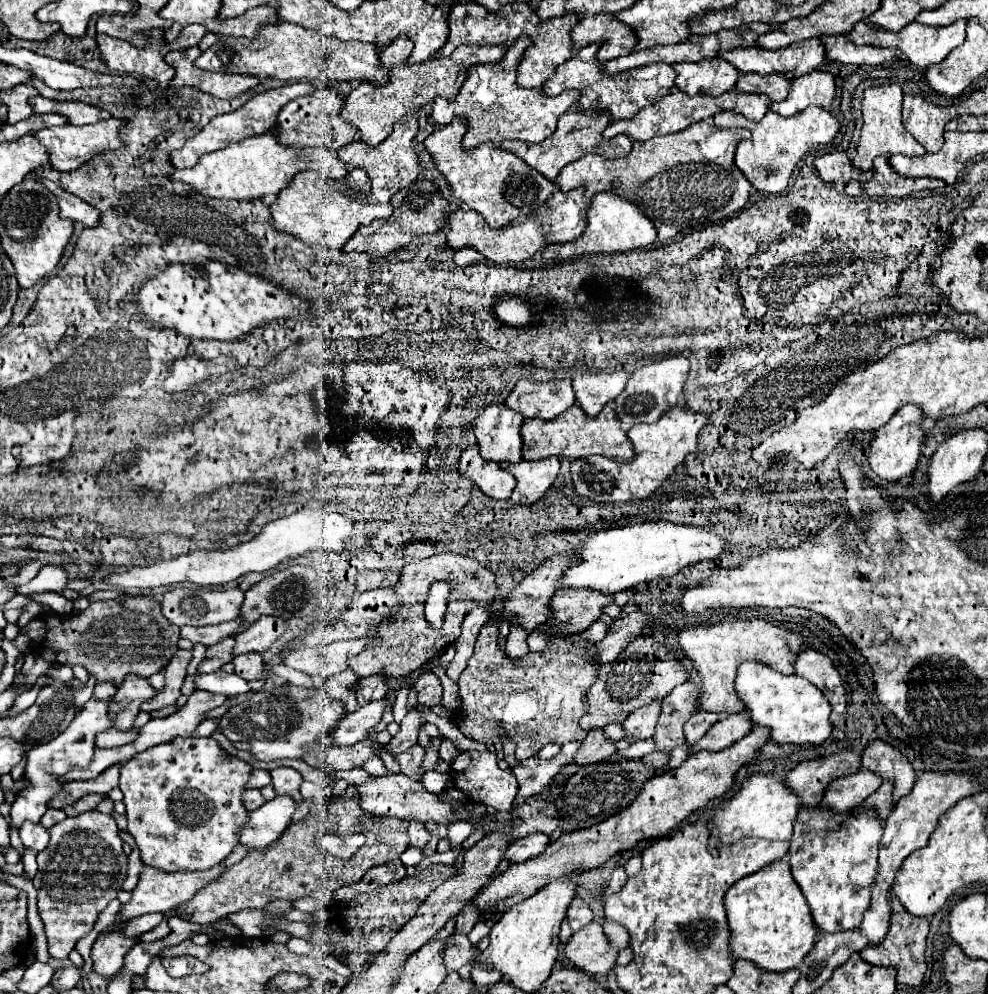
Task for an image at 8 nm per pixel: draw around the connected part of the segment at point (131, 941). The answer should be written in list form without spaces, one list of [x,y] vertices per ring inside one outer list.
[[[110,928],[100,932],[92,944],[92,964],[94,972],[100,976],[112,976],[124,966],[124,956],[138,942],[138,938],[130,938],[122,928]]]

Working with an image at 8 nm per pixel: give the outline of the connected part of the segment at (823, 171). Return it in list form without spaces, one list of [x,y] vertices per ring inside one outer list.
[[[842,152],[824,154],[824,156],[814,160],[814,166],[816,166],[816,170],[818,170],[818,174],[820,174],[820,178],[824,182],[834,182],[838,178],[843,178],[847,181],[852,180],[852,178],[869,181],[874,174],[873,170],[860,173],[860,170],[856,170],[850,164],[850,158],[846,154],[842,154]]]

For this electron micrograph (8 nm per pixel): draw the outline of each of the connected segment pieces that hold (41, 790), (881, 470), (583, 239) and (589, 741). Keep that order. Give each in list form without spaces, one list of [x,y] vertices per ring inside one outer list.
[[[90,698],[84,708],[80,710],[80,714],[72,720],[72,724],[60,732],[54,740],[32,746],[26,754],[26,768],[24,768],[24,778],[26,778],[26,790],[20,790],[10,816],[12,816],[12,824],[20,828],[20,824],[24,820],[30,822],[38,822],[44,812],[50,808],[50,800],[62,790],[62,782],[60,776],[64,776],[70,768],[80,768],[86,770],[92,762],[92,754],[96,750],[96,734],[102,730],[110,730],[114,724],[114,716],[110,714],[110,706],[112,700],[100,700],[100,698]]]
[[[906,404],[890,418],[890,422],[886,422],[880,430],[874,432],[874,440],[870,442],[868,462],[878,478],[882,478],[886,482],[896,482],[896,480],[904,478],[906,474],[914,472],[920,452],[922,452],[924,436],[926,436],[926,432],[922,430],[922,422],[924,422],[922,408],[914,406],[914,404]]]
[[[604,192],[604,194],[596,194],[590,200],[588,224],[586,224],[584,234],[580,238],[576,238],[576,242],[568,242],[568,244],[560,244],[560,246],[548,246],[542,252],[542,256],[546,260],[554,260],[554,258],[570,260],[574,256],[585,254],[622,253],[636,250],[636,248],[644,248],[644,246],[652,244],[652,238],[656,238],[656,228],[638,210],[638,206],[632,206],[630,202],[626,202],[624,198],[620,198],[616,194]]]
[[[594,728],[584,738],[580,750],[574,756],[574,762],[580,764],[592,764],[600,760],[608,760],[616,752],[616,744],[606,736],[604,728]]]

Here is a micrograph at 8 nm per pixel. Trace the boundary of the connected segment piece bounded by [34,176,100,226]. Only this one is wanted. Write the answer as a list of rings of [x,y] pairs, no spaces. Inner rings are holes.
[[[34,176],[38,182],[42,182],[56,198],[58,198],[58,206],[60,206],[60,218],[70,218],[74,222],[80,222],[84,226],[96,226],[98,224],[98,210],[92,208],[90,204],[86,204],[84,200],[72,196],[70,192],[62,190],[60,186],[56,186],[54,182],[42,178],[42,176]]]

